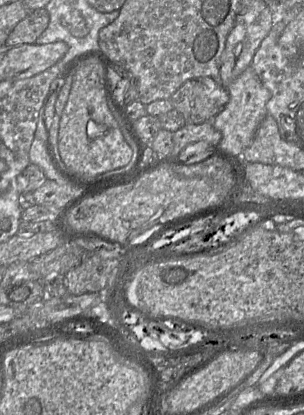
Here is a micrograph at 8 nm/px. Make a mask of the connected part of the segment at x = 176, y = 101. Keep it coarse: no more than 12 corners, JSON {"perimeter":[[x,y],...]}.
{"perimeter":[[219,79],[186,81],[170,101],[186,123],[212,121],[229,97]]}

